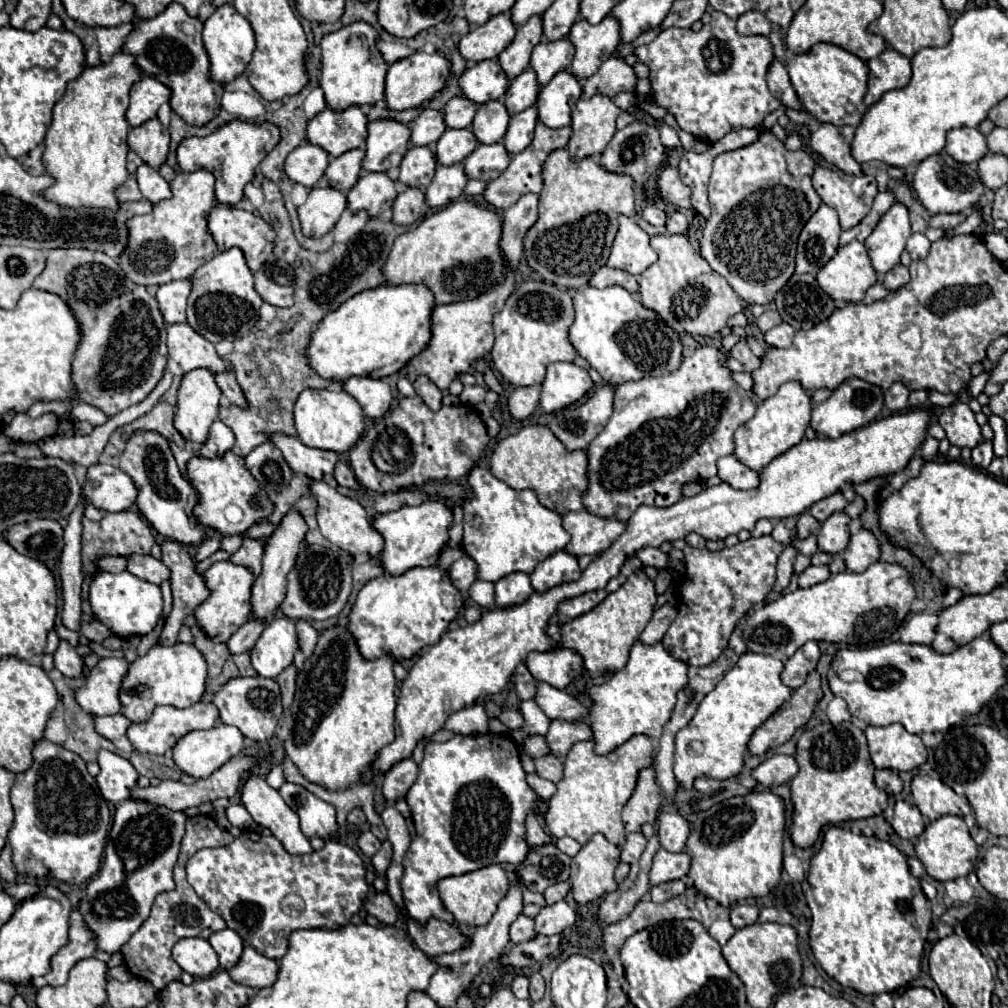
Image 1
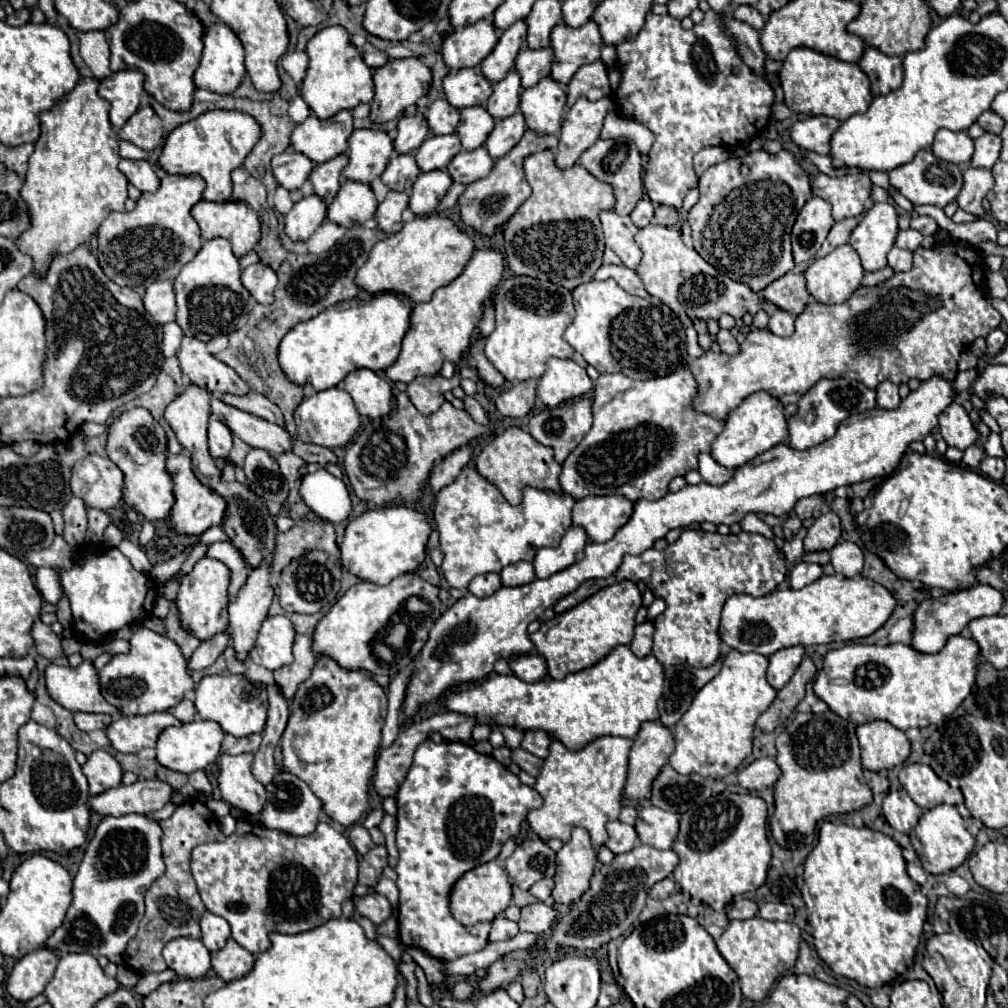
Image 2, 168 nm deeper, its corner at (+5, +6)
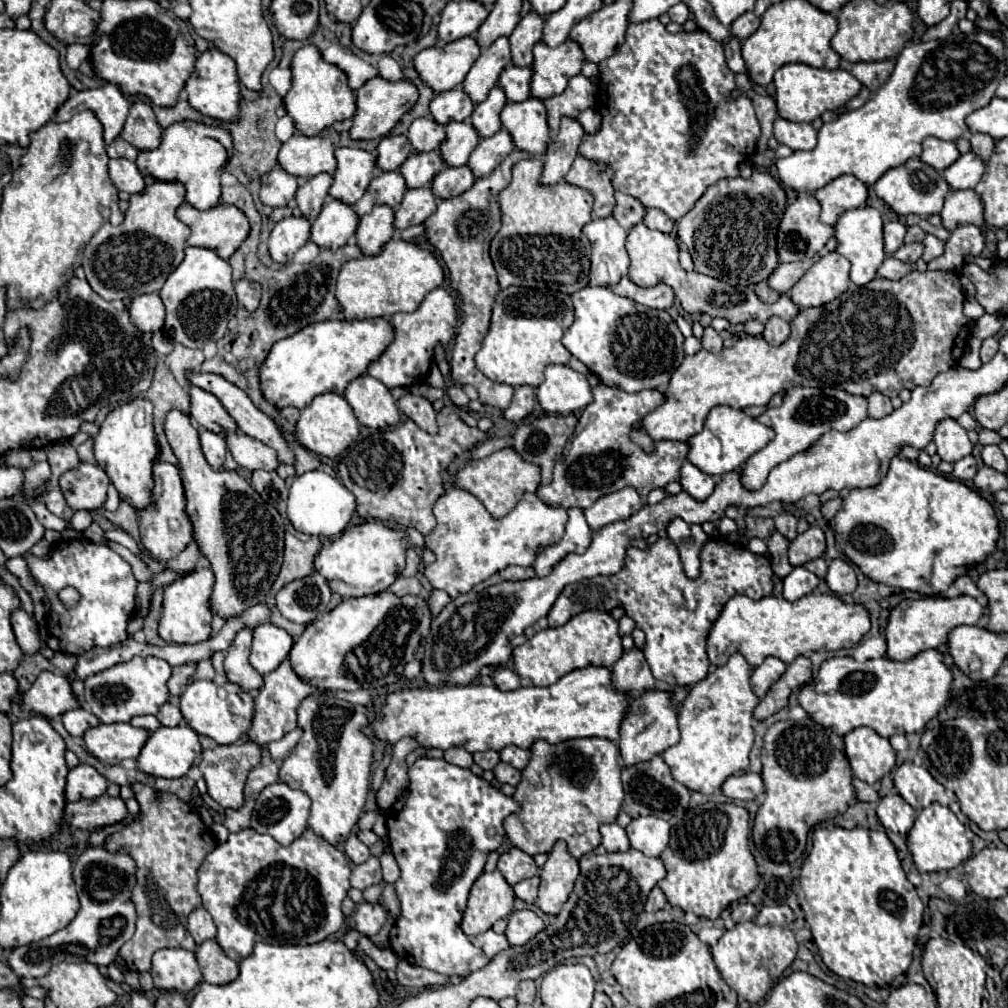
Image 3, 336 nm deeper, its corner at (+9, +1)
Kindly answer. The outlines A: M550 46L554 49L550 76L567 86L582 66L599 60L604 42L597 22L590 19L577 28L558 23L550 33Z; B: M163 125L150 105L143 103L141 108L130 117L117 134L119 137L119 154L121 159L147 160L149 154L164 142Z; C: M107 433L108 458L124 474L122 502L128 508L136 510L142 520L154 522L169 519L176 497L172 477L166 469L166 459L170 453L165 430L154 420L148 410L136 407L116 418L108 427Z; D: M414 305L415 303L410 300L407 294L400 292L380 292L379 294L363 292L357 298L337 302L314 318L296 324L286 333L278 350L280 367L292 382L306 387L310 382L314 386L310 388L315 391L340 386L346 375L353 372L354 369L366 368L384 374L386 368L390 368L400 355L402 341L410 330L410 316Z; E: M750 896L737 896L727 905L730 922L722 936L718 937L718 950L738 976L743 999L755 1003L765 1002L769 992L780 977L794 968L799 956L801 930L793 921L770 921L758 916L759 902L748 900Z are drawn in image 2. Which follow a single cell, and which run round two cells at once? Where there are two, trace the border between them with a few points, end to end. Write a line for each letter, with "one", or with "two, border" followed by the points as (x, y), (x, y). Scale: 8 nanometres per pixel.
A: one
B: two, border (119, 141), (124, 139), (149, 153)
C: one
D: one
E: two, border (757, 915), (744, 919), (736, 918), (730, 921)

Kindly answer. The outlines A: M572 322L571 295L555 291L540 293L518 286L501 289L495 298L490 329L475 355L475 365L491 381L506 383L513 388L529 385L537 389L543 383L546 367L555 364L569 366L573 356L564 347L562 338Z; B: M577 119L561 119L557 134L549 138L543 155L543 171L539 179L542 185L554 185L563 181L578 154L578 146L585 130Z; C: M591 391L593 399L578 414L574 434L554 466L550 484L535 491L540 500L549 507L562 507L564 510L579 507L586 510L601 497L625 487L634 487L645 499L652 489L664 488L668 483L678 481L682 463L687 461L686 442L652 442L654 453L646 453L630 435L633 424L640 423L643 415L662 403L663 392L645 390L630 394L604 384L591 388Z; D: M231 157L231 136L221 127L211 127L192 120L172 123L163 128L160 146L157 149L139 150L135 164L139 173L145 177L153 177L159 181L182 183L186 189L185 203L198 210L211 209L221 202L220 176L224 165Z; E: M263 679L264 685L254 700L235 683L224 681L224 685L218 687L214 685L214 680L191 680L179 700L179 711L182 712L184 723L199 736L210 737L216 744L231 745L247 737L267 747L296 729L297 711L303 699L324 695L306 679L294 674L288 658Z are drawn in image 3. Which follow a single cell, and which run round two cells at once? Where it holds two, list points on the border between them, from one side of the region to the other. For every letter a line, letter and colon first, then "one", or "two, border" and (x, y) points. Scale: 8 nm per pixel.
A: one
B: one
C: one
D: one
E: two, border (254, 700), (252, 724), (248, 728), (246, 736)

